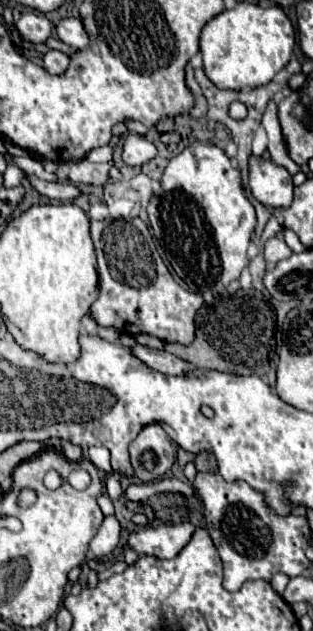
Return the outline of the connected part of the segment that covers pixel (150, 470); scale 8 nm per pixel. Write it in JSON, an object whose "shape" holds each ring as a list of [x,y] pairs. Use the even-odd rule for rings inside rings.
{"shape":[[[145,425],[131,443],[131,461],[135,463],[135,477],[155,481],[175,463],[175,447],[159,425]]]}

